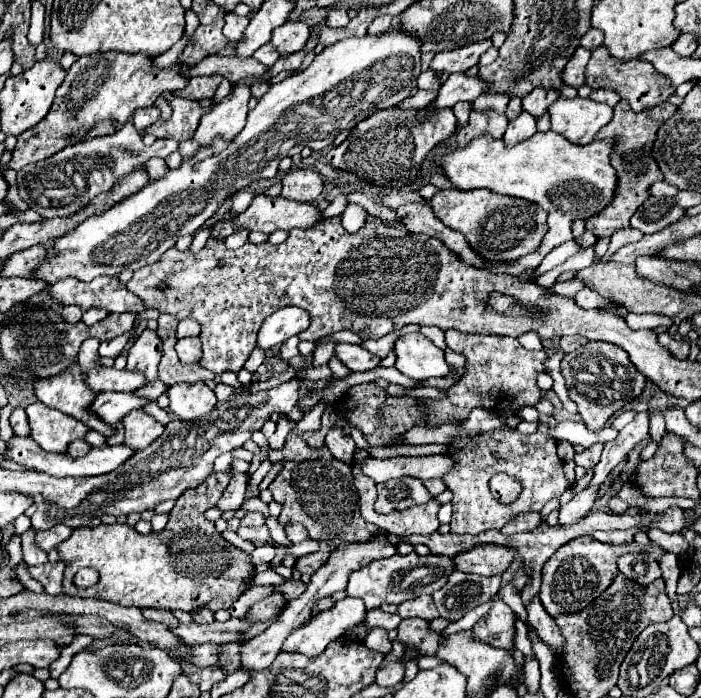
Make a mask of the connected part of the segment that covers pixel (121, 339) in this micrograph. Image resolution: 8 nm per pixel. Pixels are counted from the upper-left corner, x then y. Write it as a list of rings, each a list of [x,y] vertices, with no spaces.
[[[129,332],[115,338],[115,340],[101,342],[101,357],[116,358],[122,352],[129,338]]]

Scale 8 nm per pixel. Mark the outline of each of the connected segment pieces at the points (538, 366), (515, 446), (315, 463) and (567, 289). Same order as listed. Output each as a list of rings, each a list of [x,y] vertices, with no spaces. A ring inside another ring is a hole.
[[[445,330],[445,342],[451,350],[455,352],[461,352],[467,362],[465,362],[465,374],[445,392],[443,398],[439,400],[431,400],[431,398],[423,398],[423,408],[425,408],[425,424],[429,428],[439,428],[443,424],[449,424],[449,422],[459,422],[459,420],[467,420],[471,410],[473,408],[483,408],[483,410],[489,410],[489,412],[495,412],[499,416],[511,416],[515,412],[519,412],[521,408],[525,406],[537,406],[539,400],[551,400],[551,404],[555,408],[561,408],[561,400],[557,398],[557,394],[553,390],[541,390],[537,386],[537,376],[541,372],[545,372],[545,360],[549,358],[547,352],[531,352],[531,350],[525,350],[517,338],[511,338],[511,336],[479,336],[479,334],[463,334],[463,332],[455,332],[455,330]]]
[[[497,430],[469,442],[455,440],[453,446],[457,446],[457,450],[451,456],[457,464],[443,478],[453,492],[453,518],[449,522],[453,534],[481,534],[491,528],[501,530],[513,516],[521,512],[539,512],[545,502],[559,498],[569,488],[563,476],[563,460],[557,456],[557,442],[539,432],[523,436],[517,430]],[[499,472],[505,472],[523,486],[521,494],[511,504],[501,504],[489,490],[491,476]]]
[[[303,432],[287,436],[281,450],[285,454],[283,470],[269,484],[273,500],[283,506],[279,514],[279,524],[303,524],[313,540],[335,542],[363,542],[375,536],[377,528],[367,524],[359,512],[359,496],[353,484],[353,466],[331,456],[327,444],[321,448],[311,448],[303,440]]]
[[[572,278],[562,283],[555,283],[548,288],[548,290],[551,292],[551,294],[561,294],[562,296],[574,298],[575,295],[583,289],[583,287],[583,282]]]

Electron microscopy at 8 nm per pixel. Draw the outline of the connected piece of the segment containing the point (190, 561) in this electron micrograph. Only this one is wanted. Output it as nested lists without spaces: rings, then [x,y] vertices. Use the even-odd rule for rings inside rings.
[[[213,472],[201,486],[183,492],[169,514],[169,524],[159,534],[151,532],[141,536],[127,524],[75,528],[73,534],[57,546],[59,556],[67,566],[64,595],[99,598],[140,609],[193,612],[201,606],[209,606],[217,612],[229,608],[241,592],[249,588],[249,576],[253,574],[251,556],[231,546],[219,532],[215,534],[213,522],[203,516],[207,508],[217,504],[229,480],[231,472]],[[81,568],[97,570],[99,582],[91,588],[77,588],[73,578]]]

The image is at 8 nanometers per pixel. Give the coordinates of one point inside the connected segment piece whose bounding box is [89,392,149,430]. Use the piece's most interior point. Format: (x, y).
(110, 406)

